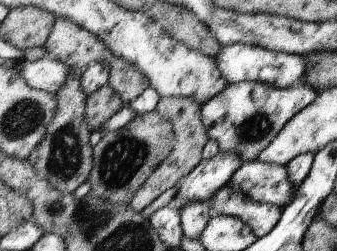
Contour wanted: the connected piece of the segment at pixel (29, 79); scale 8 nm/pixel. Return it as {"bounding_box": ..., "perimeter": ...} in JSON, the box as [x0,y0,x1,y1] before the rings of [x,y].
{"bounding_box":[20,56,72,94],"perimeter":[[[47,56],[38,59],[38,61],[25,60],[22,69],[20,69],[20,75],[32,89],[55,94],[68,81],[72,70],[64,62]]]}

